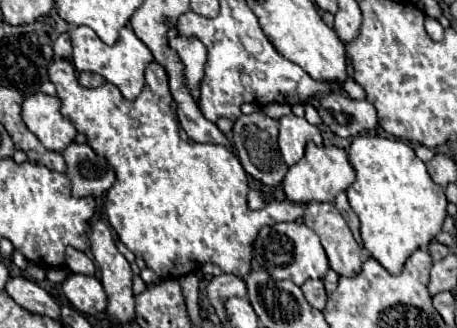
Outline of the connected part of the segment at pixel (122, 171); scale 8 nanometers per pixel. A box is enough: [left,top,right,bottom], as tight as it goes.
[49,59,303,279]

